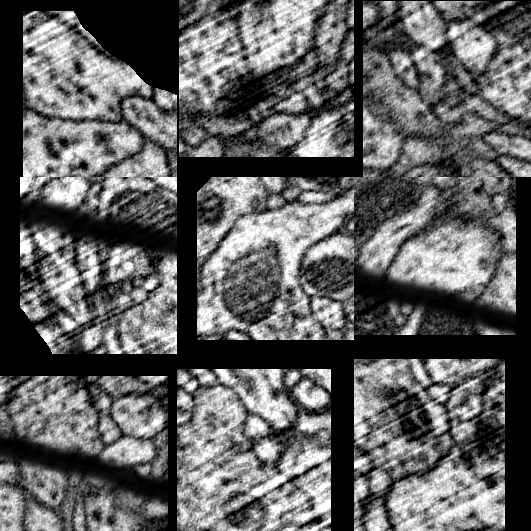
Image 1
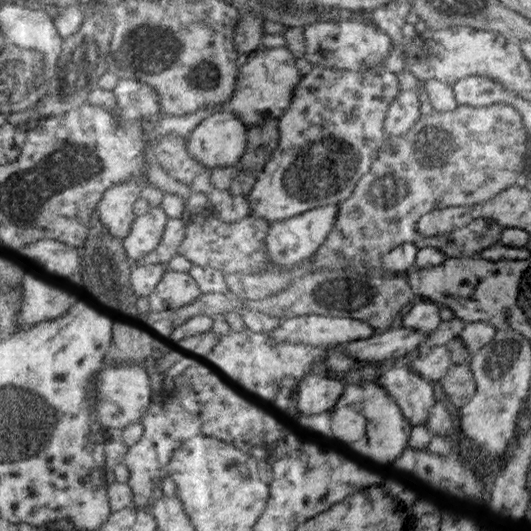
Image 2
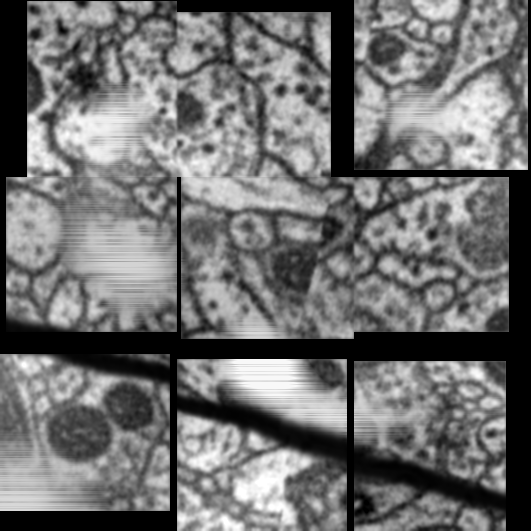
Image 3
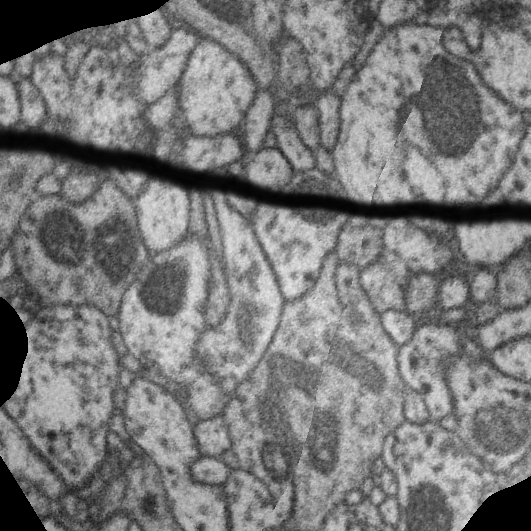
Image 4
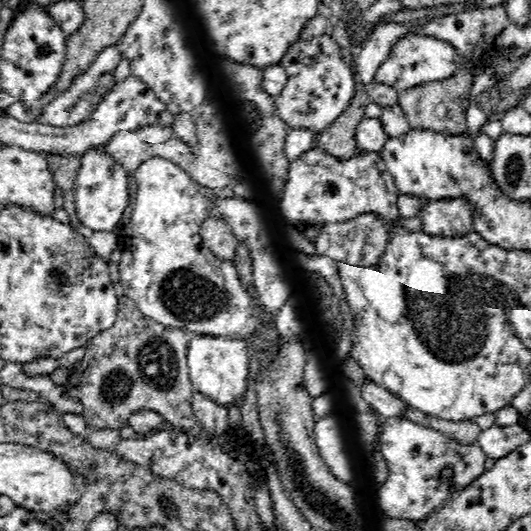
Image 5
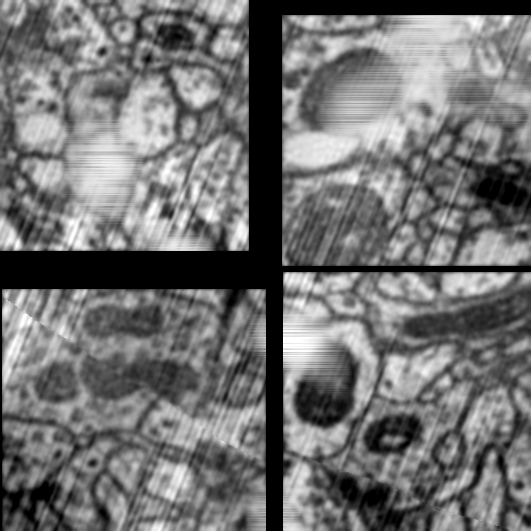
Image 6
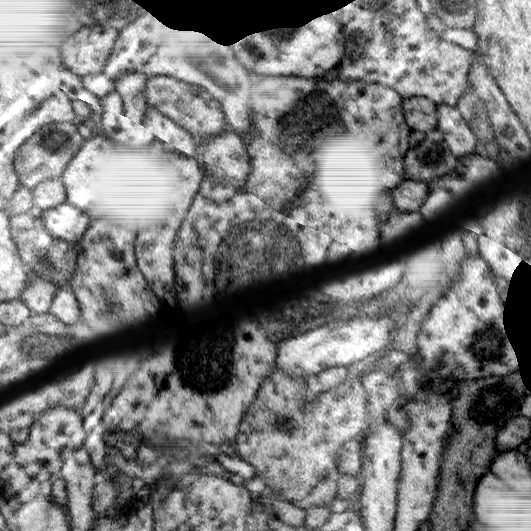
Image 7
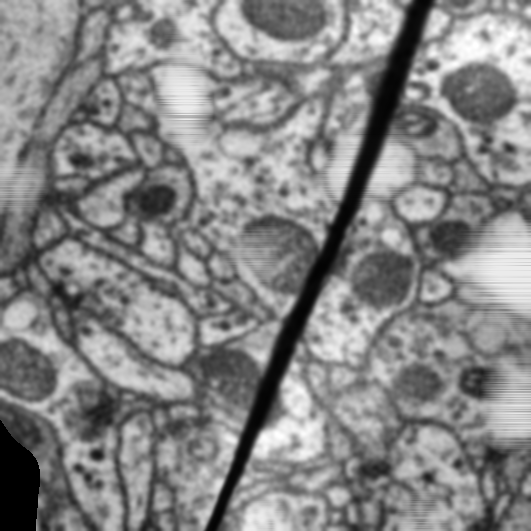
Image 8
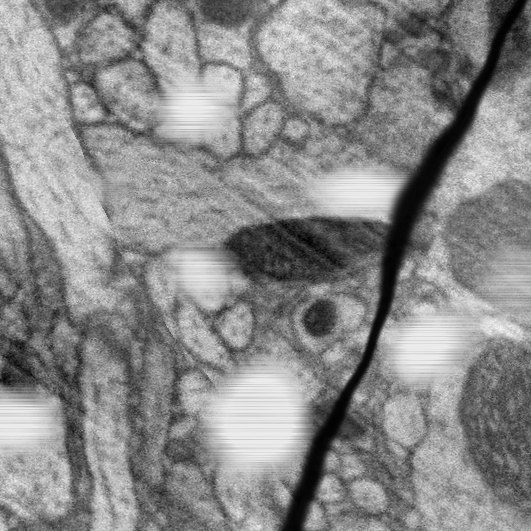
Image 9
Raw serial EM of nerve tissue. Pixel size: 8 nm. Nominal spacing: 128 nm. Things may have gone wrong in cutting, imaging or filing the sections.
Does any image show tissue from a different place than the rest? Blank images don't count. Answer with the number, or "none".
9

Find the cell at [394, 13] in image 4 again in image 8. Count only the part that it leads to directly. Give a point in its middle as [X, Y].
[103, 107]

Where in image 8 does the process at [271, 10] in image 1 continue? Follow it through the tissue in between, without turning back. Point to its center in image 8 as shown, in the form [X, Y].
[290, 14]

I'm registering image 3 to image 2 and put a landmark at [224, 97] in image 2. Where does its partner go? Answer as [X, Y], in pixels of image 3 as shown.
[157, 396]

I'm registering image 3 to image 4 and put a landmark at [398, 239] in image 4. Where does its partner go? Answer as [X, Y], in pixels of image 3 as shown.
[312, 238]

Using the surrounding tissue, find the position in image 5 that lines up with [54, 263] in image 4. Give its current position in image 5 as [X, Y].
[95, 377]

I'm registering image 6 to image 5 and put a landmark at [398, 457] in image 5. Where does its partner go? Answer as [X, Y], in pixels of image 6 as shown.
[487, 154]

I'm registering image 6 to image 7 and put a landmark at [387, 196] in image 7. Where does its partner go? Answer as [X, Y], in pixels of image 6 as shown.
[428, 138]

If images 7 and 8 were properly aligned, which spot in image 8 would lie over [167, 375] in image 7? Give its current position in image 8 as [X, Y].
[293, 419]

